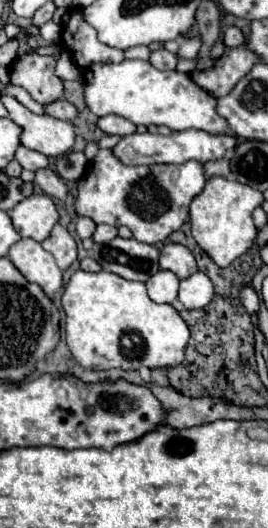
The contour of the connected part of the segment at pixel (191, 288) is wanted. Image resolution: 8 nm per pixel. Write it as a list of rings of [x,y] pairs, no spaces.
[[[197,271],[181,281],[179,301],[185,309],[203,309],[211,299],[213,299],[213,283],[205,273]]]

